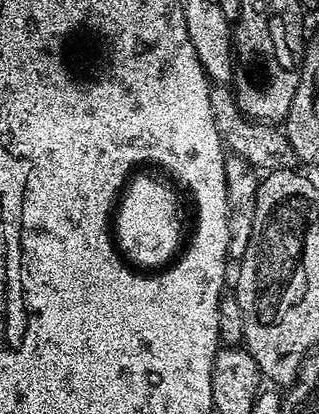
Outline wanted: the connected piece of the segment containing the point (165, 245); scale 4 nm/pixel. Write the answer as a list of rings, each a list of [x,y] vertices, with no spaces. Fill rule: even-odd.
[[[156,174],[133,175],[124,185],[114,208],[114,239],[119,251],[133,265],[156,270],[167,265],[181,251],[180,232],[182,236],[182,200],[175,187]]]

